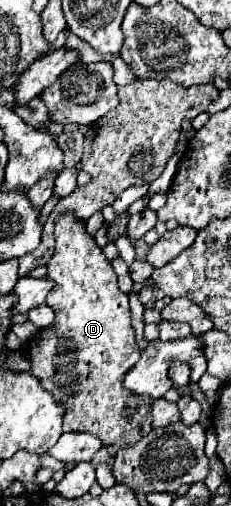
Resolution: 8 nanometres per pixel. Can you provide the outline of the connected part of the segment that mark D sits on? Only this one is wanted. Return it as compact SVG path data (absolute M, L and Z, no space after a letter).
M65 211L55 219L55 253L47 263L45 277L55 283L55 287L47 295L47 305L55 311L55 323L43 329L29 343L31 349L27 349L27 357L33 363L33 375L41 379L47 391L53 391L53 395L57 395L57 399L65 403L65 433L91 433L99 437L103 445L133 445L137 439L145 437L151 431L151 399L135 395L121 383L125 371L129 371L129 367L137 363L137 355L141 353L135 345L135 333L131 329L129 299L127 293L119 291L117 275L103 249L85 231L85 221L77 219L73 211Z

